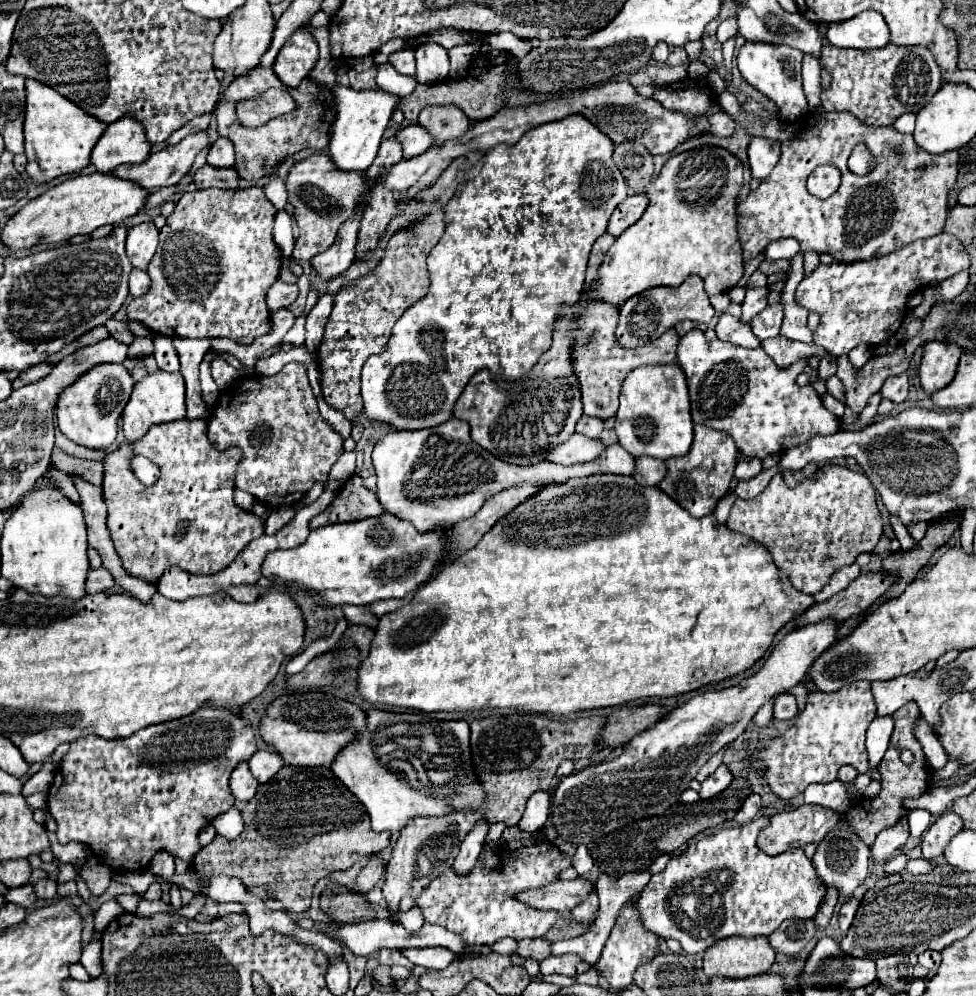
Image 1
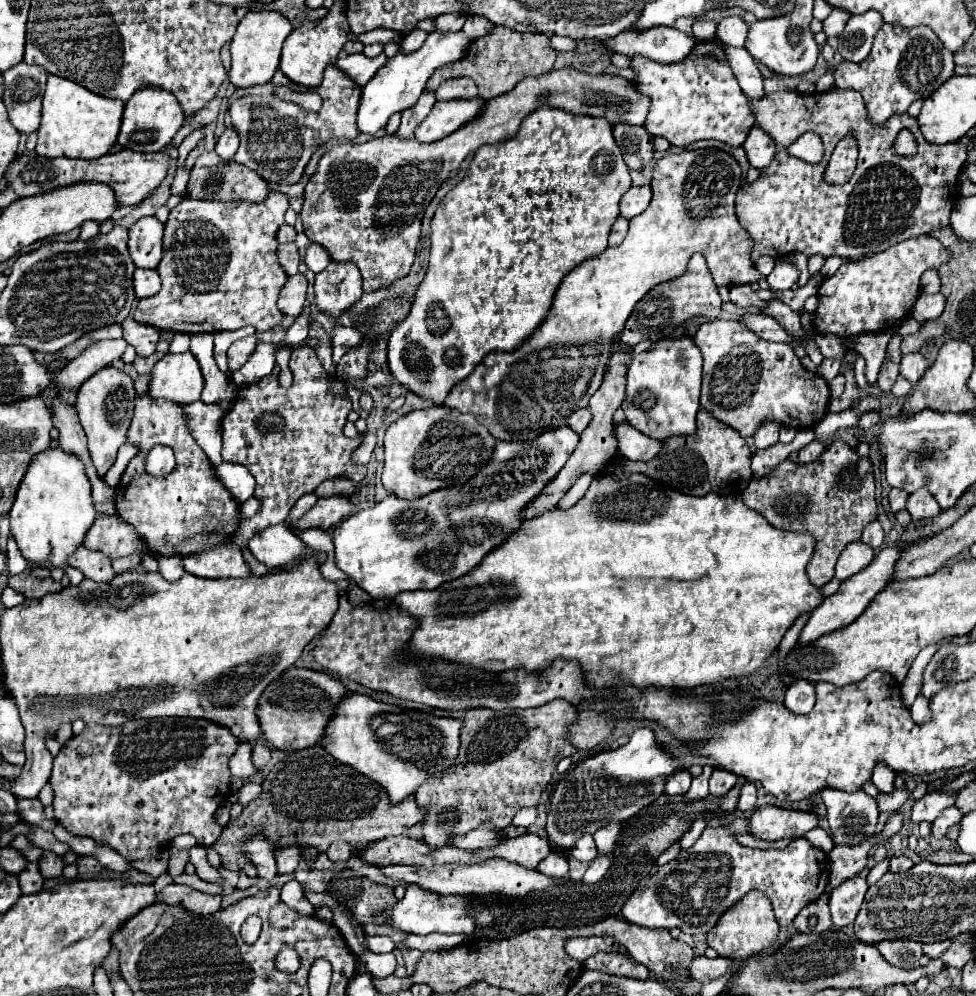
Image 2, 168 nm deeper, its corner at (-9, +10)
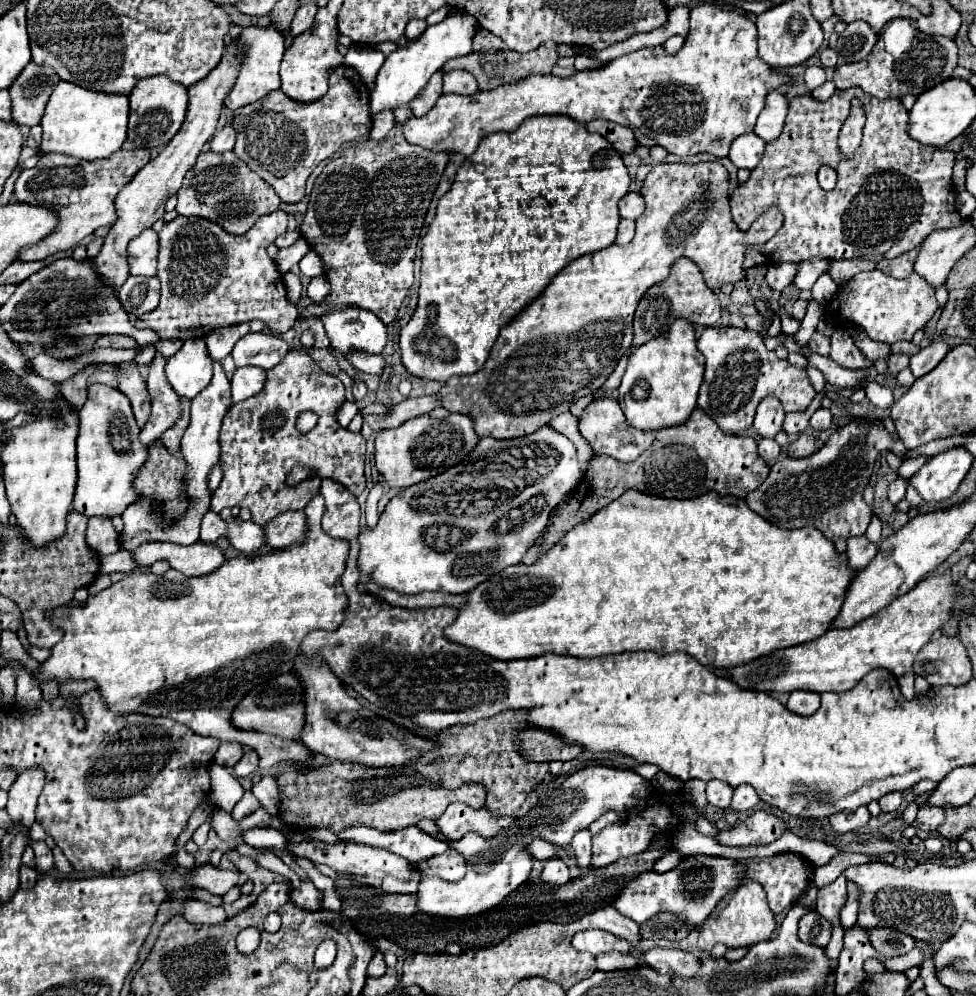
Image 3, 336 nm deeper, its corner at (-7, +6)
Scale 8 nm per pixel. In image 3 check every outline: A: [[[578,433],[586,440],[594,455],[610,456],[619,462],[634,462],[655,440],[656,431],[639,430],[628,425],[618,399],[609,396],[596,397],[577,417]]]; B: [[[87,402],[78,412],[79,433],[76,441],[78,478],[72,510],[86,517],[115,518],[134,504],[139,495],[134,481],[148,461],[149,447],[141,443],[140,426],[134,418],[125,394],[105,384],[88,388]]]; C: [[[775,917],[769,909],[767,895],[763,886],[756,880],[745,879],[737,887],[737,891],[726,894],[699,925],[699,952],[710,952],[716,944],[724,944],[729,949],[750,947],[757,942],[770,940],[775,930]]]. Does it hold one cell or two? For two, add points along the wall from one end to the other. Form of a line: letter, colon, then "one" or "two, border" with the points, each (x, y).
A: one
B: one
C: one

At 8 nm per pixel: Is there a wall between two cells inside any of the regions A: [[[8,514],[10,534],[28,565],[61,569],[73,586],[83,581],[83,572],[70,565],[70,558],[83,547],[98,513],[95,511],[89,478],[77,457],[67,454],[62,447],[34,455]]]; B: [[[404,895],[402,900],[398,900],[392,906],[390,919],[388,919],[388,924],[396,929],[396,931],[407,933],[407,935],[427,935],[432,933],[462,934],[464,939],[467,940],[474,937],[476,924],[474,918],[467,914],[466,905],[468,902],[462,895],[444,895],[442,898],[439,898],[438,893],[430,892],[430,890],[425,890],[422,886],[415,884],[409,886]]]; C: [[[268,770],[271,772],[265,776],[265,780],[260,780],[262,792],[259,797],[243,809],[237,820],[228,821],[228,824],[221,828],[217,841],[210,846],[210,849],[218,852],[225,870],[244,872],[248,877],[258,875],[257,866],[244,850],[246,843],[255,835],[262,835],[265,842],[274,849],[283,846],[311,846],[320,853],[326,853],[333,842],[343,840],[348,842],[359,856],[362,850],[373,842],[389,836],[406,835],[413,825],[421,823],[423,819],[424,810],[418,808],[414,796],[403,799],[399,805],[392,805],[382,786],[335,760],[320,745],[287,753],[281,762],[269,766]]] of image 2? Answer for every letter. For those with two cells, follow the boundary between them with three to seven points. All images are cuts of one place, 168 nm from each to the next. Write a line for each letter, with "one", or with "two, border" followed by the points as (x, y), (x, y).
A: one
B: one
C: one

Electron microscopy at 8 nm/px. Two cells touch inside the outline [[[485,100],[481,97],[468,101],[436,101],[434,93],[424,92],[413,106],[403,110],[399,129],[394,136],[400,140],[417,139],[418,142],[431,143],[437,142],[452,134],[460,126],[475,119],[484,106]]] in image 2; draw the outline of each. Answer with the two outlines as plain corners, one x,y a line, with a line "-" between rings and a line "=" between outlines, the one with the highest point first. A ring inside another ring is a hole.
424,92
413,106
403,110
403,115
400,120
399,129
395,131
394,136
400,140
414,139
415,130
424,118
428,116
433,109
436,99
434,93
=
481,97
468,101
436,101
431,112
415,130
414,139
431,143
445,138
466,122
474,120
484,102

